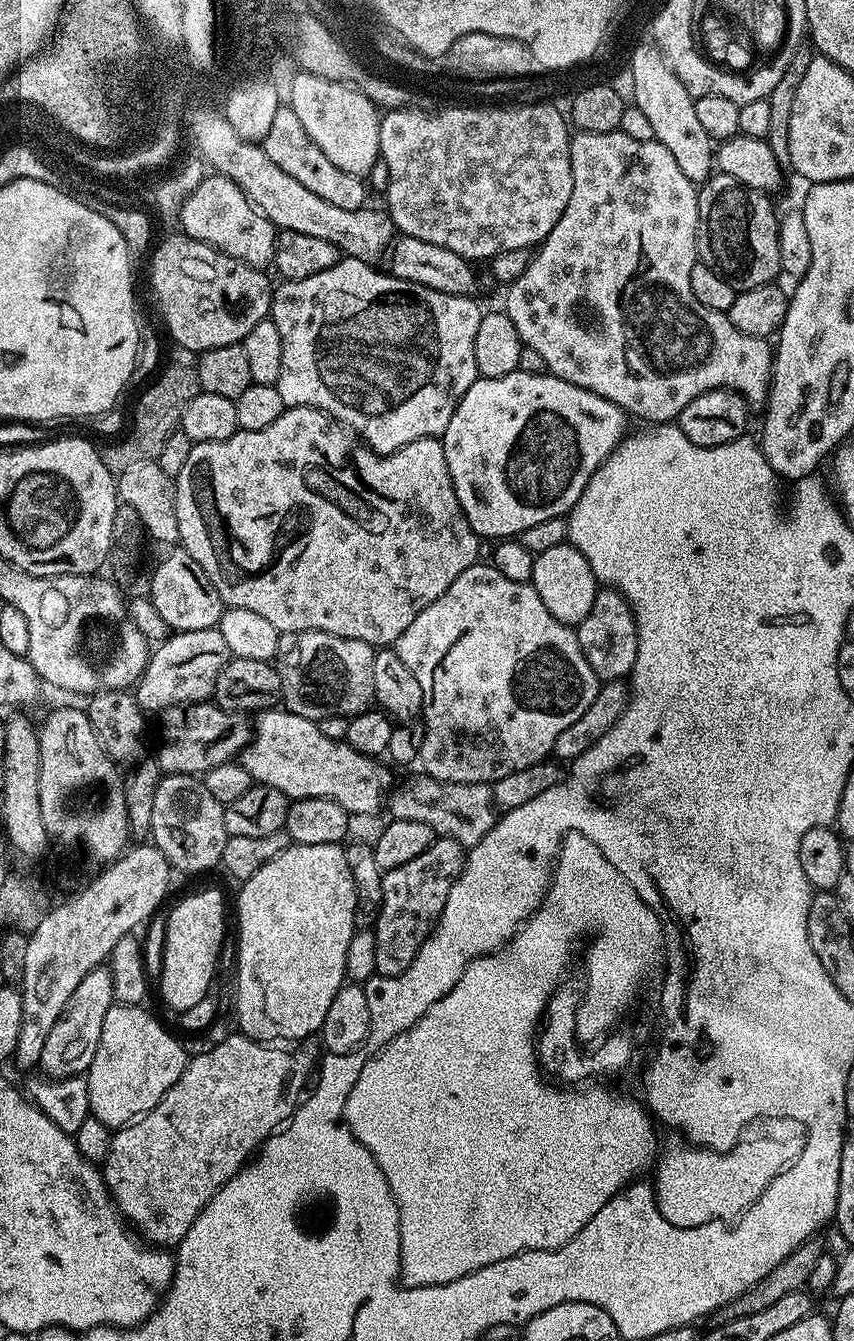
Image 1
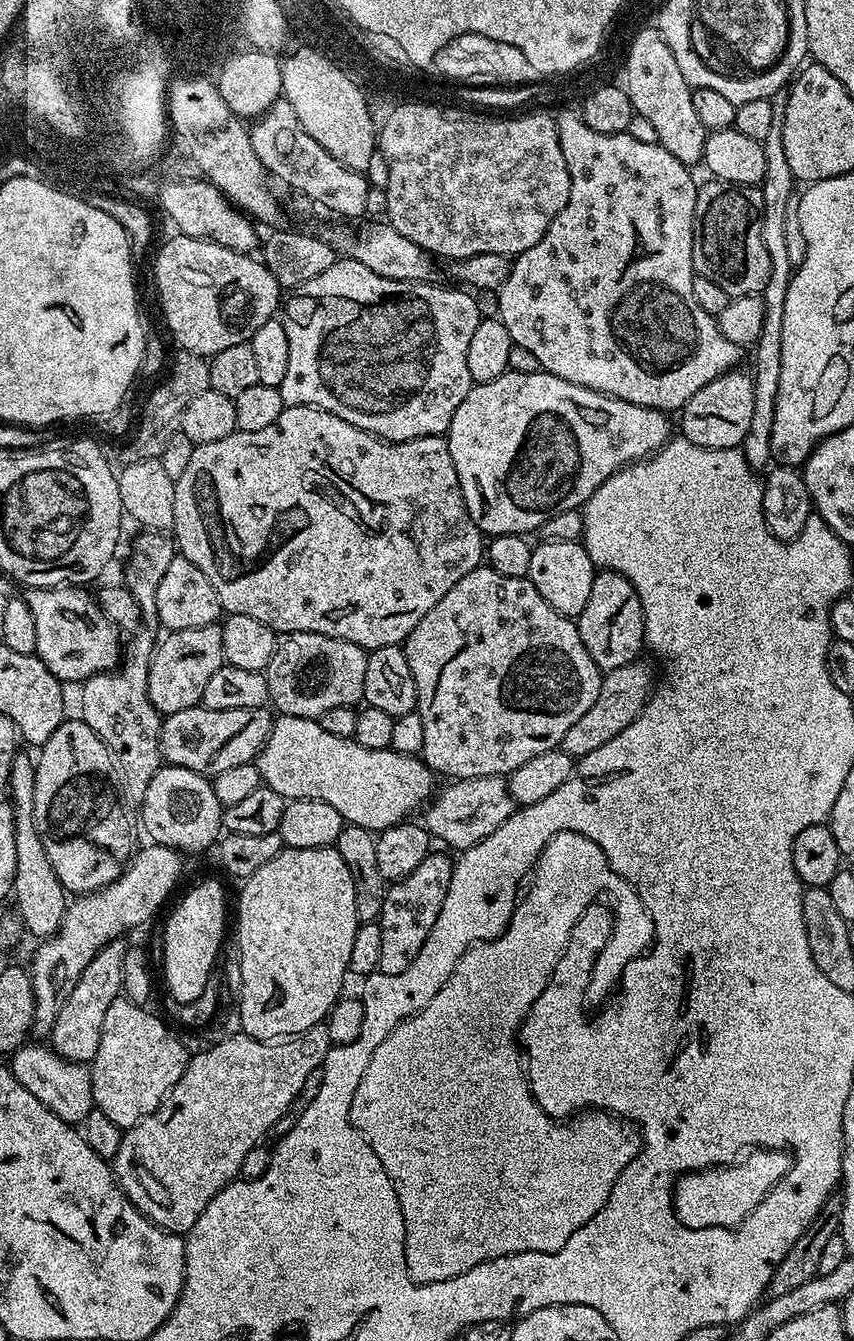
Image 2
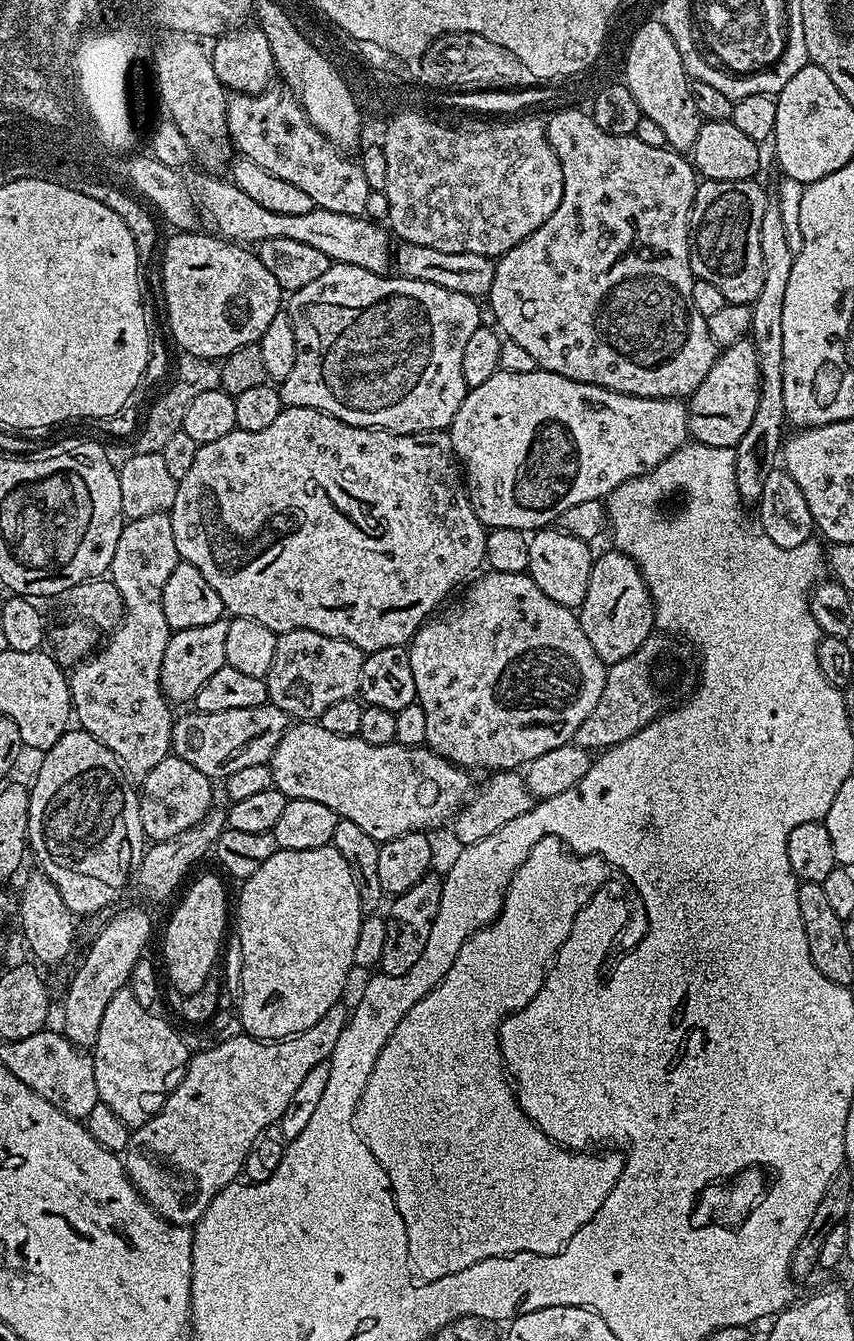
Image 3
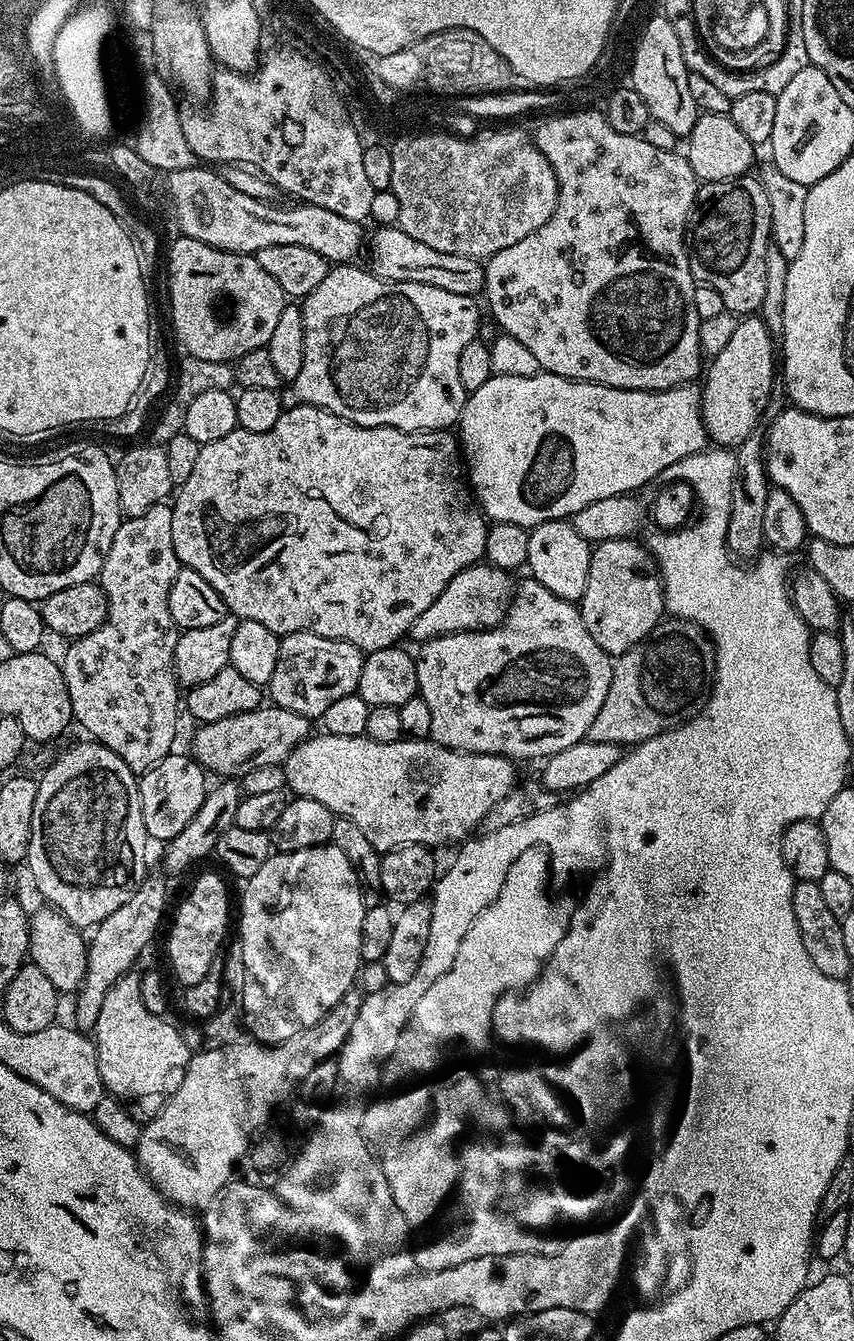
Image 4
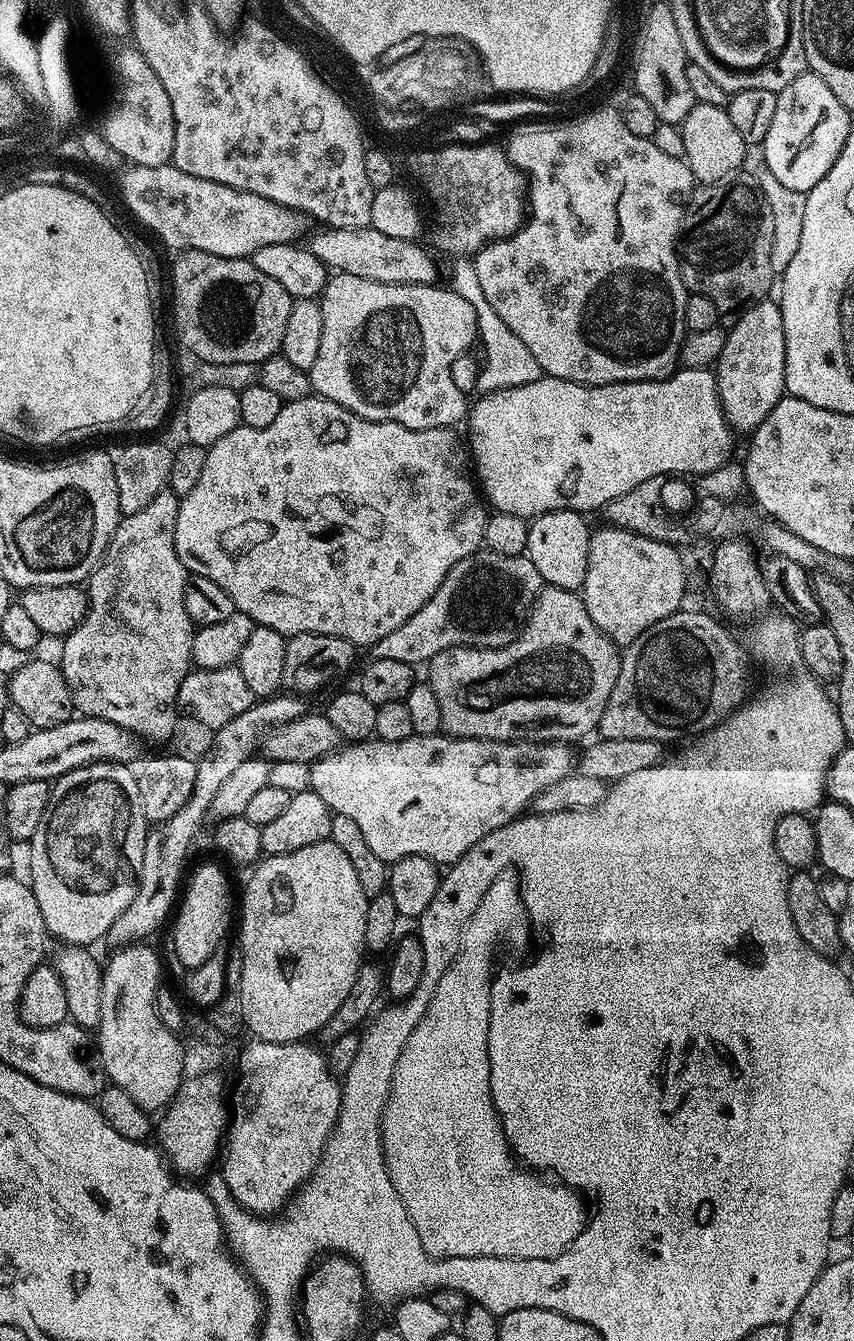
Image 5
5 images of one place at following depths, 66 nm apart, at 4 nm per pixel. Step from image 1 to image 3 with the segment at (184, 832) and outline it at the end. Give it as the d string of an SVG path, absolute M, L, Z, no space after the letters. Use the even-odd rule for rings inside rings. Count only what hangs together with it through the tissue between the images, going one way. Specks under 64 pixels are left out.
M170 754L150 774L146 774L138 788L142 830L149 841L174 840L178 834L190 830L214 807L213 781L202 770L194 770L190 762L182 762Z

